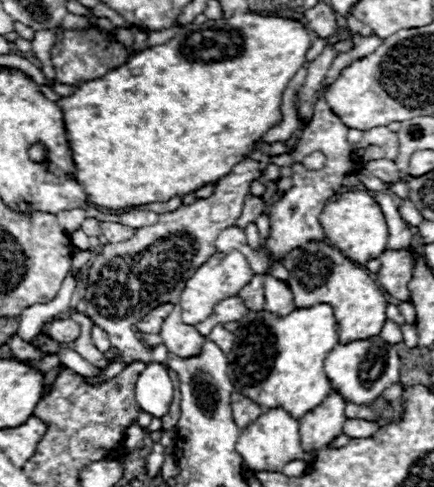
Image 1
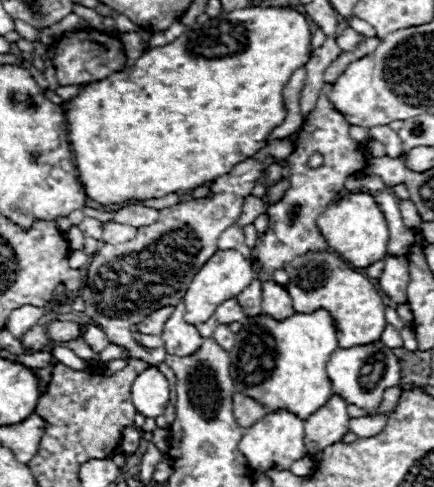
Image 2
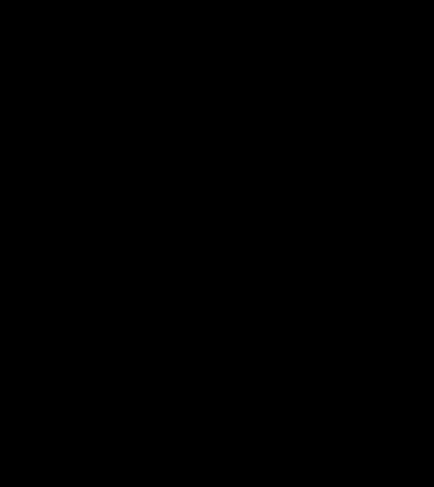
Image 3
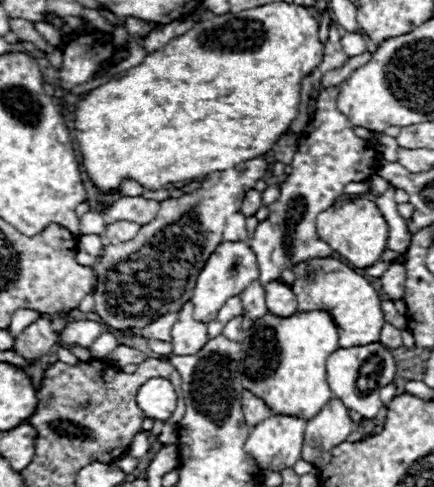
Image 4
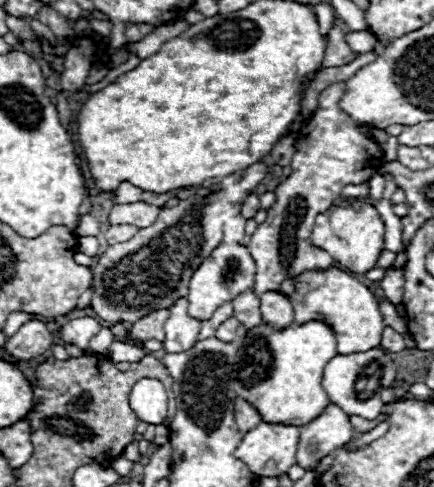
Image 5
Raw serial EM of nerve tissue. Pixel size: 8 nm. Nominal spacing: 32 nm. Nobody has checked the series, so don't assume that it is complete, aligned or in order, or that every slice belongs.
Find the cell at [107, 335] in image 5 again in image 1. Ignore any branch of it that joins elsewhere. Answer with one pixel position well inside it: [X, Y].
[101, 338]

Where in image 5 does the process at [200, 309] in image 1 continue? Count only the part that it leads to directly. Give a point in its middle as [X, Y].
[230, 270]

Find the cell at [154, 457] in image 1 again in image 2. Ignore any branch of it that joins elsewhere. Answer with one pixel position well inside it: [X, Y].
[152, 458]

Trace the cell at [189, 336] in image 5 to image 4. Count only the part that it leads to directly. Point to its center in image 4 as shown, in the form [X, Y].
[188, 337]

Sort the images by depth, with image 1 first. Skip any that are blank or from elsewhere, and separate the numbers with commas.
1, 2, 4, 5

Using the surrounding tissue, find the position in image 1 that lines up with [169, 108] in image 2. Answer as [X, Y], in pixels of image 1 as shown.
[167, 110]

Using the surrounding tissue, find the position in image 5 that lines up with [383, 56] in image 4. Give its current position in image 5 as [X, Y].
[390, 52]

